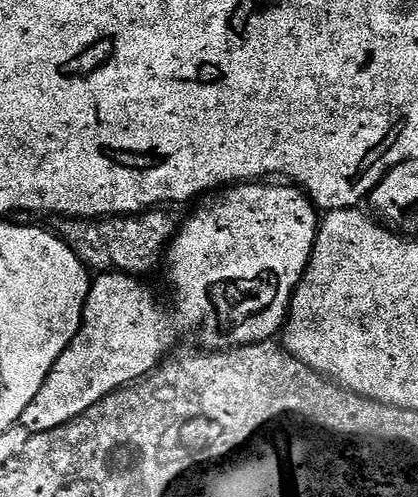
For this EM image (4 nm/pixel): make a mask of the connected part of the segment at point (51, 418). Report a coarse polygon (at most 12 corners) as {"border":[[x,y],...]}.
{"border":[[223,189],[164,255],[174,306],[99,273],[21,426],[79,418],[157,370],[277,339],[320,211]]}

